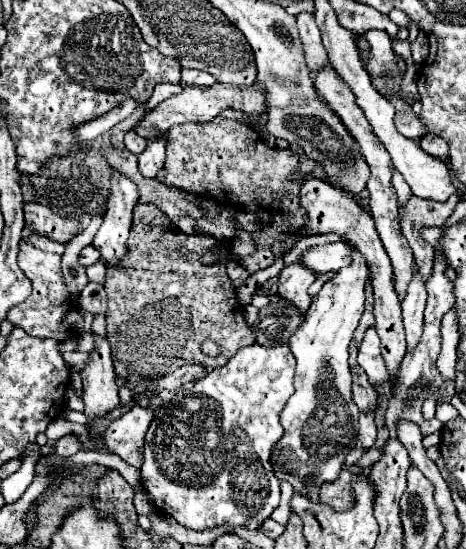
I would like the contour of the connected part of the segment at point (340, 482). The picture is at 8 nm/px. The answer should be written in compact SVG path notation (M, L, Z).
M342 470L336 482L322 484L320 488L322 502L330 504L334 510L348 510L348 506L352 506L352 478L356 478L356 474Z

